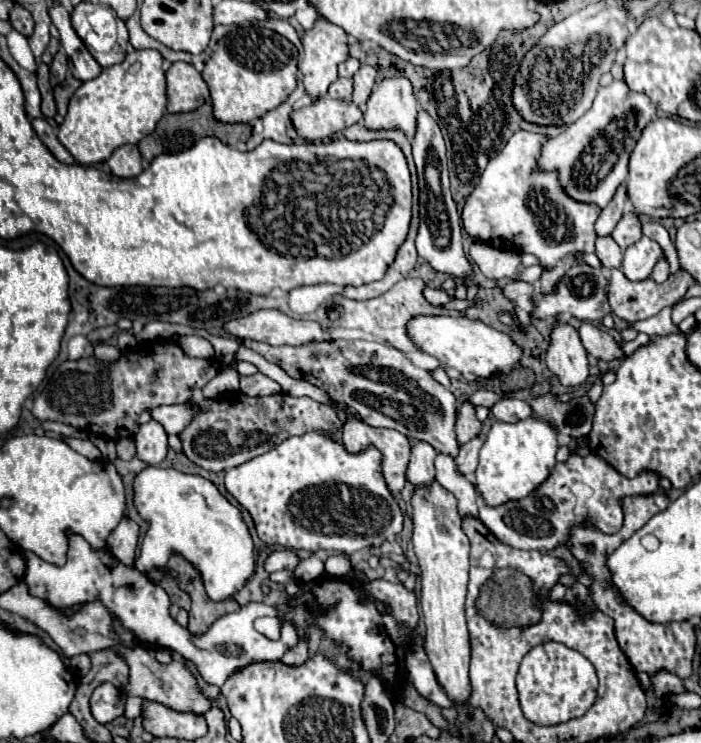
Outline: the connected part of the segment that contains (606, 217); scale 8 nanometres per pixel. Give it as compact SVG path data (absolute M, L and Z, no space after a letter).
M619 186L619 190L613 196L613 200L607 204L607 208L601 210L601 214L599 214L597 222L595 222L597 236L609 236L613 232L615 224L623 216L625 204L627 204L627 190L625 190L625 186Z

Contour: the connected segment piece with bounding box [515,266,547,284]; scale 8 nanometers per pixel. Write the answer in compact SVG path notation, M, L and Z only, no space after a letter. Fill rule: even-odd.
M531 266L531 268L527 268L525 272L517 274L515 278L517 278L517 280L527 280L527 282L531 282L531 284L537 284L539 278L541 278L541 274L543 274L545 270L547 270L545 266Z

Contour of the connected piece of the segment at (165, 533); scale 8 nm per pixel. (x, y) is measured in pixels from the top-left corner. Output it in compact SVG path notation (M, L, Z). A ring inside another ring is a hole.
M147 466L137 474L133 488L137 512L149 522L149 530L141 542L141 554L135 560L135 568L141 574L167 564L171 552L177 552L197 566L211 600L233 598L247 584L255 572L251 532L241 510L233 506L211 480L173 468Z

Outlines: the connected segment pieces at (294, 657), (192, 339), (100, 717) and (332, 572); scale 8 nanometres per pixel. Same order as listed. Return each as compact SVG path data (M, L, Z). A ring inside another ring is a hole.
M305 634L304 638L297 644L297 646L287 651L287 654L283 656L283 660L281 660L281 662L285 662L287 666L299 666L309 658L308 649L309 636L308 634Z
M181 336L179 346L185 350L187 356L193 356L193 358L211 360L215 356L213 344L207 338L201 338L201 336Z
M103 682L91 694L91 712L99 724L107 724L123 714L125 692L117 690L111 682Z
M333 554L333 556L329 556L329 558L325 560L325 570L327 570L329 576L343 578L343 576L351 574L353 566L351 566L351 562L349 562L347 556L343 556L343 554Z

